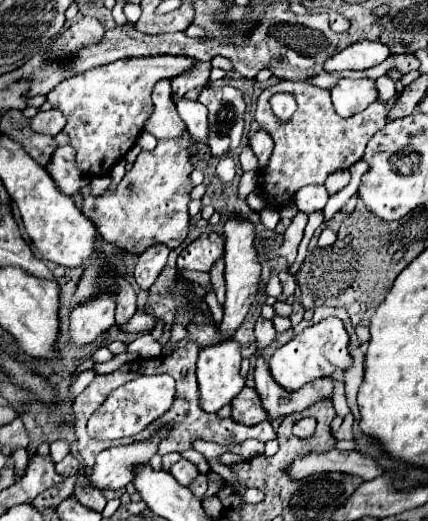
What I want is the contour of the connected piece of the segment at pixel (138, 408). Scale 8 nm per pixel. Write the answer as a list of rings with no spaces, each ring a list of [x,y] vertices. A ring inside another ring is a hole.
[[[140,376],[116,388],[104,404],[90,416],[86,430],[94,440],[116,440],[138,434],[152,420],[162,416],[174,400],[174,378],[172,376]]]

